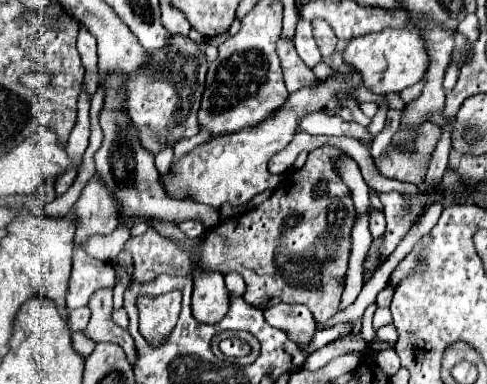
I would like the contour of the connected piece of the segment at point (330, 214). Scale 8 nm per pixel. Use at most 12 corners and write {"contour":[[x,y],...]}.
{"contour":[[328,147],[192,249],[130,237],[134,283],[238,273],[340,311],[354,205]]}

